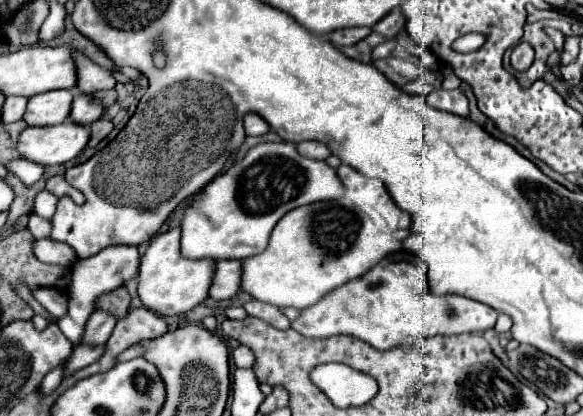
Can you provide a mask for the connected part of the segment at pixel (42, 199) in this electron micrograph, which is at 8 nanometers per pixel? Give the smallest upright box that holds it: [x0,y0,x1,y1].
[33,191,58,221]

